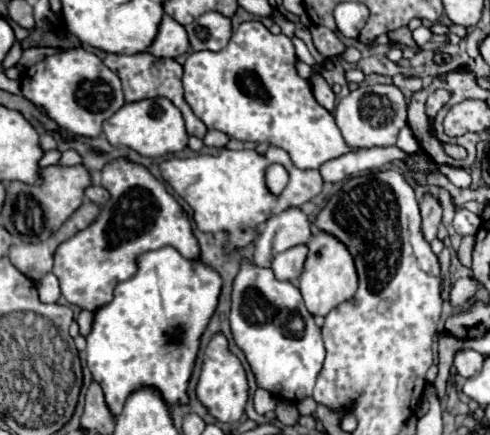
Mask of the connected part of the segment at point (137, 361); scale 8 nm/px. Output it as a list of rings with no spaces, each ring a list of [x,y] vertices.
[[[172,247],[148,251],[138,259],[136,275],[120,283],[114,289],[114,299],[94,313],[92,333],[86,337],[88,369],[104,389],[106,403],[114,415],[120,415],[124,401],[132,391],[146,385],[158,389],[166,403],[186,403],[186,387],[198,353],[198,339],[218,305],[220,287],[222,279],[214,269],[200,261],[184,259]]]

